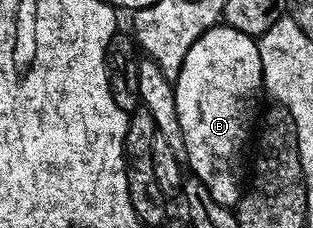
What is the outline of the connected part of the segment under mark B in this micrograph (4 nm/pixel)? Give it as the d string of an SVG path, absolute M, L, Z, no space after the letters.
M214 26L206 30L202 36L194 42L186 54L186 60L182 64L182 69L179 70L179 76L176 83L173 84L175 106L178 108L179 124L183 130L183 140L186 142L187 148L187 168L192 175L197 176L205 186L207 186L208 193L215 198L223 207L232 209L239 201L241 201L241 193L243 191L243 176L241 180L241 159L245 156L245 143L249 140L249 131L254 131L255 121L259 116L259 108L257 112L257 99L263 96L263 85L265 79L263 78L263 62L259 58L259 46L254 37L243 34L234 28L226 28L224 26Z

